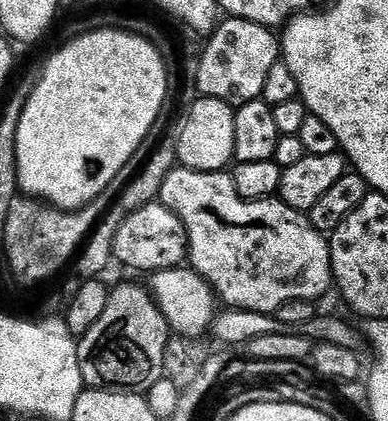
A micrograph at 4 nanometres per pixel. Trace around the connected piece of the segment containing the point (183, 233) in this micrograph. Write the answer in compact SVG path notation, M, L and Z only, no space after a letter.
M154 203L135 211L123 219L123 227L115 234L114 258L129 269L138 269L144 275L152 275L164 269L180 269L189 255L189 236L185 224L167 206Z

